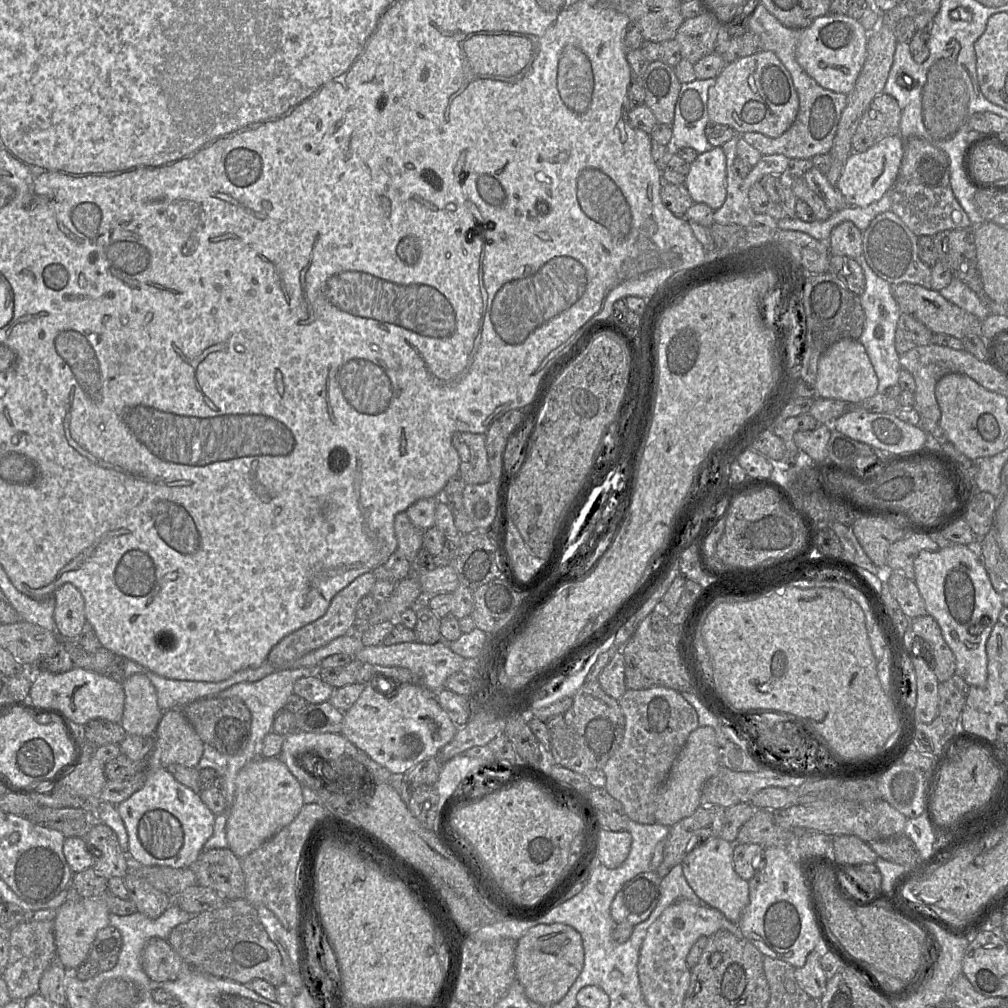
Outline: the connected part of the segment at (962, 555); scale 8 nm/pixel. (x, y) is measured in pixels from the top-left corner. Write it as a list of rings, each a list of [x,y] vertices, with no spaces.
[[[943,543],[938,551],[921,551],[914,560],[914,572],[914,582],[925,603],[927,615],[938,623],[955,656],[955,674],[970,686],[985,686],[986,643],[1004,605],[1001,595],[992,587],[980,557],[967,545]]]

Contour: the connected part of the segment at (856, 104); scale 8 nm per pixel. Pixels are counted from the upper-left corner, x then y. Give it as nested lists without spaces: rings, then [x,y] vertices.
[[[882,14],[875,29],[868,33],[868,41],[866,47],[866,60],[863,68],[856,80],[853,90],[847,95],[847,104],[844,108],[840,121],[838,123],[837,132],[833,141],[832,148],[829,152],[831,156],[831,167],[827,172],[826,177],[828,181],[835,185],[843,171],[846,161],[852,150],[852,137],[861,120],[861,117],[871,101],[878,95],[884,92],[889,71],[891,69],[894,53],[896,49],[896,36],[893,28],[889,28],[882,22]]]

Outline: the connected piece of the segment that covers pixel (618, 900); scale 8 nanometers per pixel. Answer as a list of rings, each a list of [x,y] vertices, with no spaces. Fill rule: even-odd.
[[[647,871],[626,882],[611,903],[613,920],[633,926],[645,921],[658,903],[661,879],[656,871]]]

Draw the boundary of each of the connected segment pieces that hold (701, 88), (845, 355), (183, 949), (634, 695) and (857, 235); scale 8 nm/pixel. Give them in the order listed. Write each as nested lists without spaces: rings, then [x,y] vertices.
[[[714,78],[681,84],[671,124],[673,149],[691,147],[700,154],[713,148],[705,135],[705,127],[710,121],[708,89],[714,84]]]
[[[842,339],[831,345],[821,356],[816,374],[817,397],[837,399],[857,405],[877,393],[878,378],[864,346],[857,340]]]
[[[246,899],[227,900],[219,908],[192,916],[187,922],[176,926],[167,940],[187,964],[206,974],[240,984],[248,984],[254,979],[262,979],[274,987],[278,987],[285,982],[281,954],[259,920],[255,906]]]
[[[665,687],[627,689],[618,703],[625,718],[625,731],[620,746],[602,769],[606,776],[605,789],[613,798],[621,802],[624,813],[631,820],[640,824],[654,824],[659,791],[688,736],[699,727],[698,715],[680,692]]]
[[[851,221],[834,227],[827,242],[831,254],[853,259],[862,255],[862,232]]]

